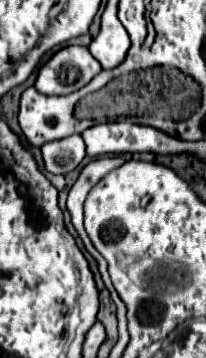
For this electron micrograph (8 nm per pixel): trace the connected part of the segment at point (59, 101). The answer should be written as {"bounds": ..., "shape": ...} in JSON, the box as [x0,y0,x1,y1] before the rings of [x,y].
{"bounds":[19,85,97,147],"shape":[[[87,85],[79,91],[73,91],[71,95],[53,95],[53,97],[39,93],[35,87],[25,89],[21,95],[21,105],[19,105],[19,125],[25,137],[29,139],[29,143],[35,147],[41,147],[47,141],[63,139],[73,133],[83,133],[87,127],[93,127],[97,119],[79,119],[75,115],[75,107],[85,95],[87,95]]]}

